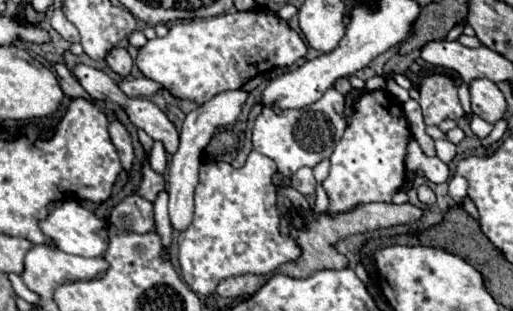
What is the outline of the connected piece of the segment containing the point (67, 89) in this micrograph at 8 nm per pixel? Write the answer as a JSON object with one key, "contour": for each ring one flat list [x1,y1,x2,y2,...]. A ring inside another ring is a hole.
{"contour":[[54,64,54,68,56,68,56,74,58,74,58,78,60,78,60,86,62,86,62,90,64,90,66,96,86,98,86,100,90,100,90,102,96,102,96,100,78,84,78,80,72,76,72,72,70,72,64,64]]}

